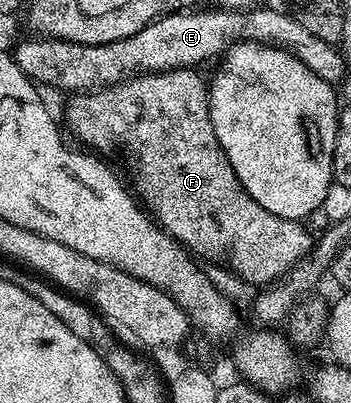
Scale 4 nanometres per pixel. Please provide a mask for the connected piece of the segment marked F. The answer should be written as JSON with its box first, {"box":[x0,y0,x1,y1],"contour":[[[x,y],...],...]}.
{"box":[65,68,312,287],"contour":[[[197,68],[165,69],[163,73],[140,73],[137,77],[130,78],[129,81],[121,81],[118,85],[109,85],[106,89],[95,89],[92,93],[75,93],[67,100],[70,102],[66,105],[67,126],[65,125],[65,128],[67,130],[70,128],[87,145],[85,146],[87,150],[106,155],[104,153],[119,149],[134,164],[134,179],[143,195],[146,196],[147,202],[145,201],[145,204],[147,206],[150,204],[158,212],[157,222],[179,245],[189,250],[195,258],[207,257],[210,261],[230,260],[230,269],[236,276],[243,277],[250,285],[269,287],[283,280],[294,266],[300,264],[307,257],[310,253],[312,236],[310,237],[310,233],[305,229],[305,224],[302,221],[284,219],[280,215],[272,215],[272,211],[264,211],[264,207],[260,207],[260,203],[256,203],[256,199],[252,199],[252,195],[248,195],[248,191],[244,191],[240,179],[236,179],[236,171],[232,171],[232,167],[228,163],[228,155],[224,155],[224,151],[216,139],[216,131],[212,127],[212,115],[210,114],[208,81],[205,76],[202,78],[198,73],[201,72]]]}

